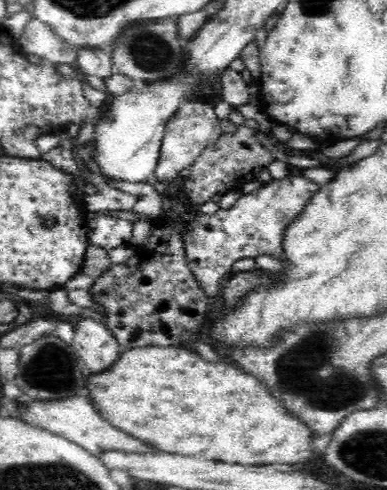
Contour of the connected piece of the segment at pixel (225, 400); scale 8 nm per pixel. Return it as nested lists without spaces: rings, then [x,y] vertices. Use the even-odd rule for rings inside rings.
[[[147,346],[127,350],[107,372],[93,374],[87,388],[91,390],[91,400],[105,421],[159,448],[159,451],[243,466],[275,462],[297,464],[313,456],[315,438],[305,422],[293,418],[261,380],[227,362],[207,362],[185,348]]]

